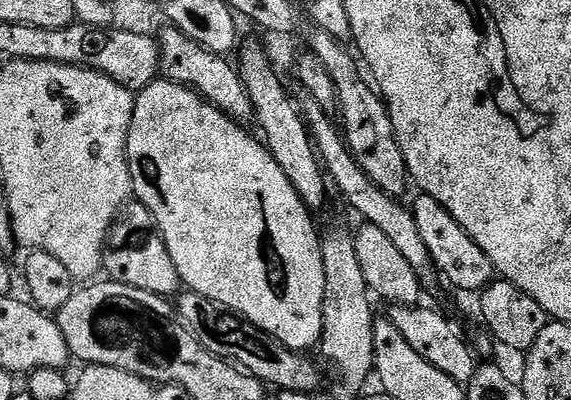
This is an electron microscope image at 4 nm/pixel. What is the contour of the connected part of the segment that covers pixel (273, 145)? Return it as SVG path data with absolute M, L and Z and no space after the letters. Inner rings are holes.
M252 43L249 47L244 48L241 46L239 53L240 80L244 83L246 93L252 102L254 123L260 126L259 134L274 157L274 161L278 161L282 173L286 173L290 185L294 185L298 197L302 197L302 201L308 206L309 211L319 213L328 199L330 183L322 170L320 157L312 143L312 136L308 133L308 126L304 123L301 108L292 107L292 99L288 96L283 81L272 72L272 63L268 60L267 53L258 44Z

